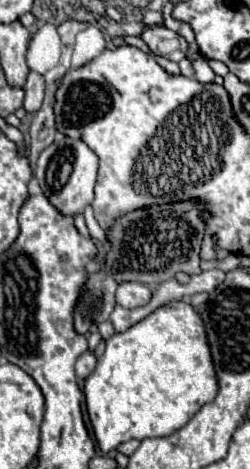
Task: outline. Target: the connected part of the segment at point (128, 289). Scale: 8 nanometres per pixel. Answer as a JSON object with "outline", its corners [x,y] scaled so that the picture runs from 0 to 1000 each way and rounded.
{"outline":[[[508,601],[468,614],[468,648],[492,657],[548,657],[588,648],[604,635],[604,614],[564,601]]]}

